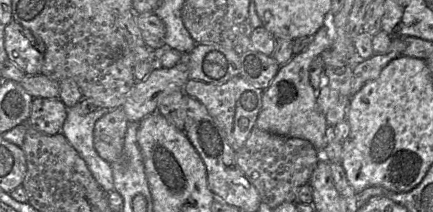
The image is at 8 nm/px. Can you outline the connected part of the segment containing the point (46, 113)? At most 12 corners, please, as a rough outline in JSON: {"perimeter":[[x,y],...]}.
{"perimeter":[[34,98],[27,124],[60,133],[68,108],[60,98]]}

